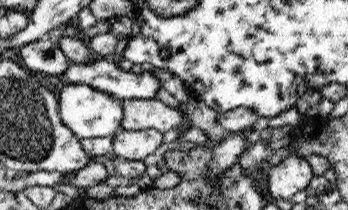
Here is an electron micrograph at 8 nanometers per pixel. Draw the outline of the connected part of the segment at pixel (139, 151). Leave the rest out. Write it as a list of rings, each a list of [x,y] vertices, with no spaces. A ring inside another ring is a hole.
[[[154,129],[123,130],[113,137],[113,152],[119,158],[141,160],[153,154],[163,144],[163,135]]]

